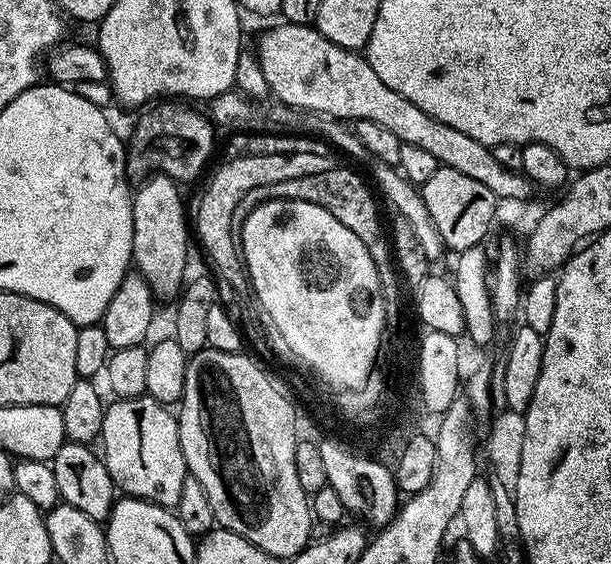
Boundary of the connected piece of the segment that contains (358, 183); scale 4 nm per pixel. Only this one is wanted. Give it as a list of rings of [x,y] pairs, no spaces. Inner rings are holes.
[[[336,165],[328,173],[300,177],[293,181],[282,181],[274,189],[279,199],[312,201],[312,205],[320,205],[320,209],[328,209],[328,213],[332,213],[332,217],[336,217],[340,225],[348,225],[348,229],[352,229],[352,233],[356,233],[356,237],[360,237],[360,241],[364,241],[364,245],[370,248],[377,246],[378,242],[384,238],[384,232],[382,232],[382,219],[378,216],[379,200],[371,184],[367,183],[356,172],[349,171],[342,165]]]

